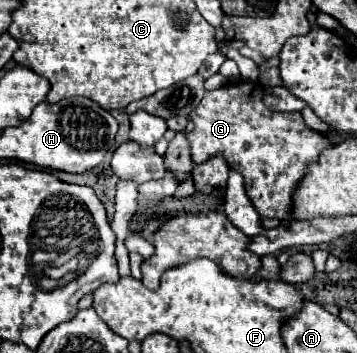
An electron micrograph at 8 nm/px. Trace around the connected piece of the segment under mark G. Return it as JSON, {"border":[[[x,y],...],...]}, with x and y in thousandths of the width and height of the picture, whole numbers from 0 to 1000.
{"border":[[[672,229],[672,235],[627,241],[605,258],[577,258],[560,297],[532,320],[532,337],[543,343],[543,365],[527,377],[527,399],[538,416],[538,428],[532,428],[538,456],[566,462],[583,445],[599,445],[611,433],[627,439],[639,467],[678,490],[689,552],[700,558],[717,598],[734,615],[779,615],[790,626],[812,620],[807,598],[818,586],[818,575],[812,575],[818,541],[824,541],[824,524],[852,496],[852,473],[874,456],[885,456],[896,428],[924,411],[902,377],[857,360],[857,348],[835,314],[779,320],[779,314],[745,309],[745,297],[734,292],[734,241],[717,229],[711,235],[706,229]]]}

